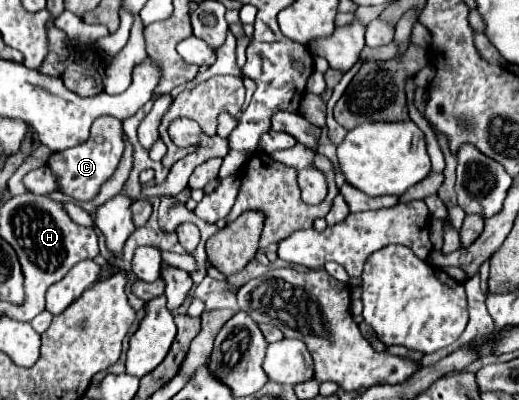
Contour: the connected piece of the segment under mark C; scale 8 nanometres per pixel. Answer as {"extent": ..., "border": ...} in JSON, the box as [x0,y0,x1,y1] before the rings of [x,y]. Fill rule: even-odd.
{"extent":[47,116,125,202],"border":[[[103,116],[93,122],[91,136],[87,138],[85,144],[51,154],[47,166],[51,168],[51,172],[55,176],[59,192],[71,196],[77,202],[91,202],[99,194],[101,186],[115,174],[115,170],[121,162],[123,150],[125,150],[125,142],[123,142],[121,120],[117,120],[113,116]]]}

